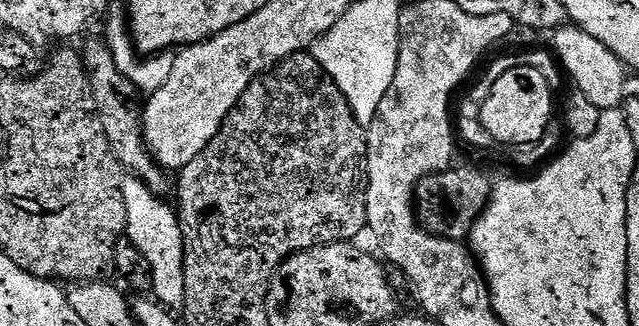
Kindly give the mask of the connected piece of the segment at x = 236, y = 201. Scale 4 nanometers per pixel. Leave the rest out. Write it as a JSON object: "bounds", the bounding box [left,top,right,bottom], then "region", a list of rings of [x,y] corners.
{"bounds":[176,51,366,265],"region":[[[306,51],[285,57],[274,68],[268,69],[262,76],[254,78],[254,82],[246,88],[242,98],[234,106],[234,110],[226,116],[220,131],[210,140],[208,147],[204,147],[204,151],[200,151],[200,155],[196,155],[196,159],[192,159],[192,163],[188,163],[177,174],[178,214],[176,215],[176,229],[182,236],[182,249],[188,249],[188,233],[194,235],[194,233],[204,233],[210,229],[212,233],[208,233],[208,235],[204,233],[206,251],[218,251],[218,247],[224,247],[222,243],[228,243],[228,241],[238,243],[242,247],[244,245],[256,245],[256,249],[260,251],[258,259],[262,263],[280,265],[294,253],[303,252],[317,245],[336,244],[338,241],[353,242],[357,238],[357,233],[366,229],[366,205],[358,205],[358,193],[354,193],[354,169],[357,171],[364,169],[364,147],[358,144],[358,137],[354,137],[354,121],[350,121],[350,115],[353,111],[350,110],[349,113],[346,113],[349,108],[351,107],[345,96],[327,77],[327,73],[322,69],[317,59]]]}

